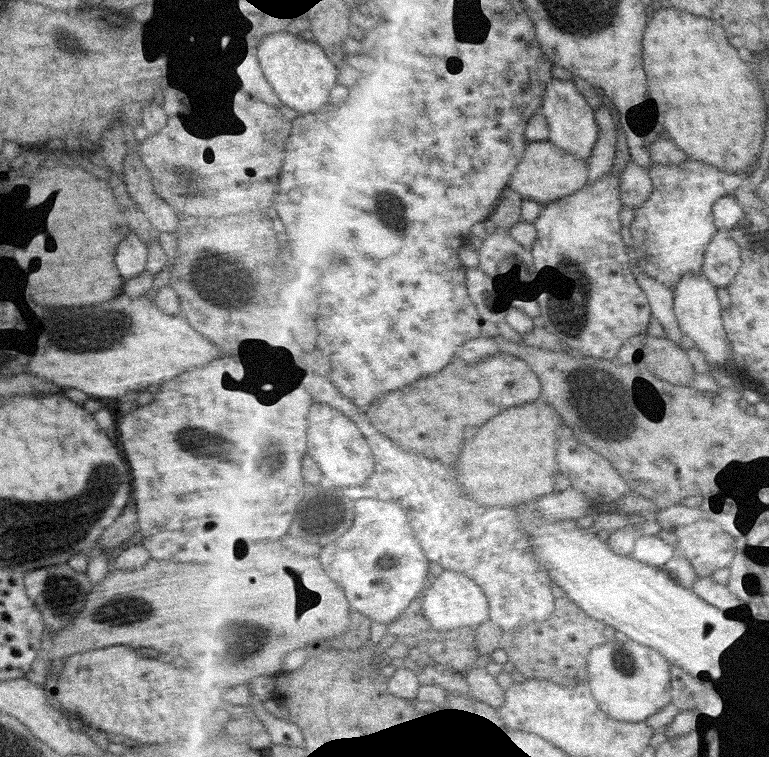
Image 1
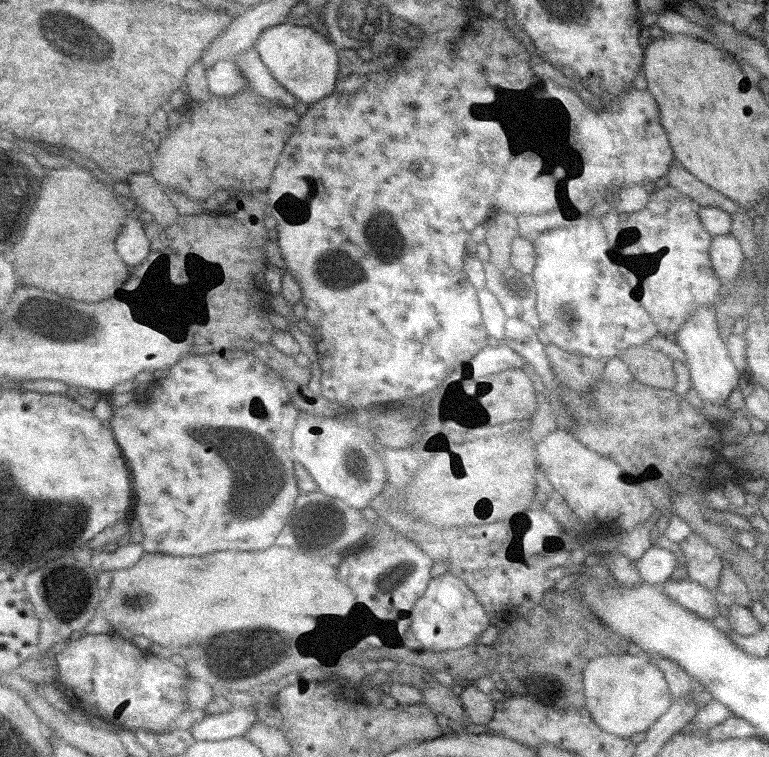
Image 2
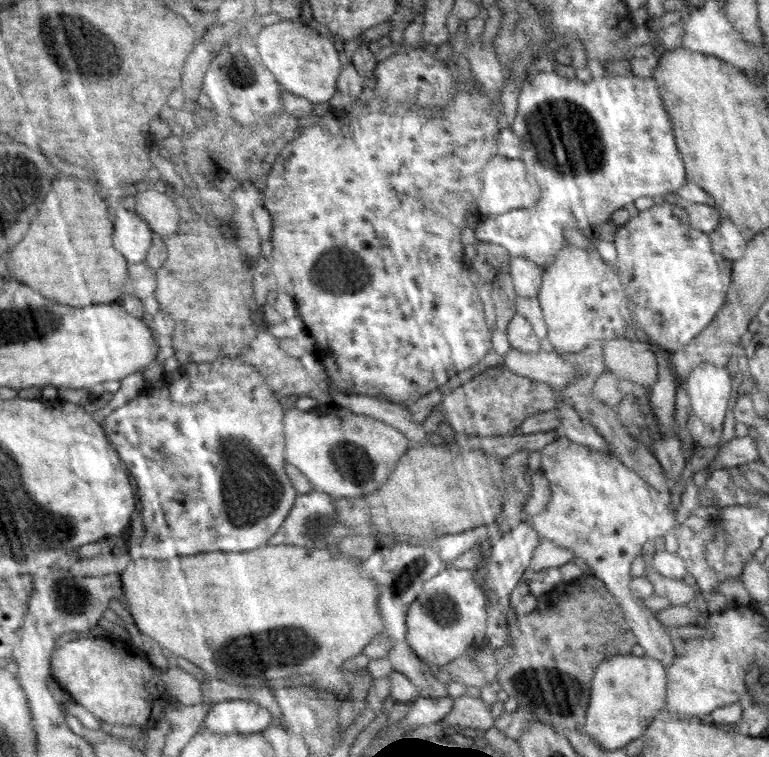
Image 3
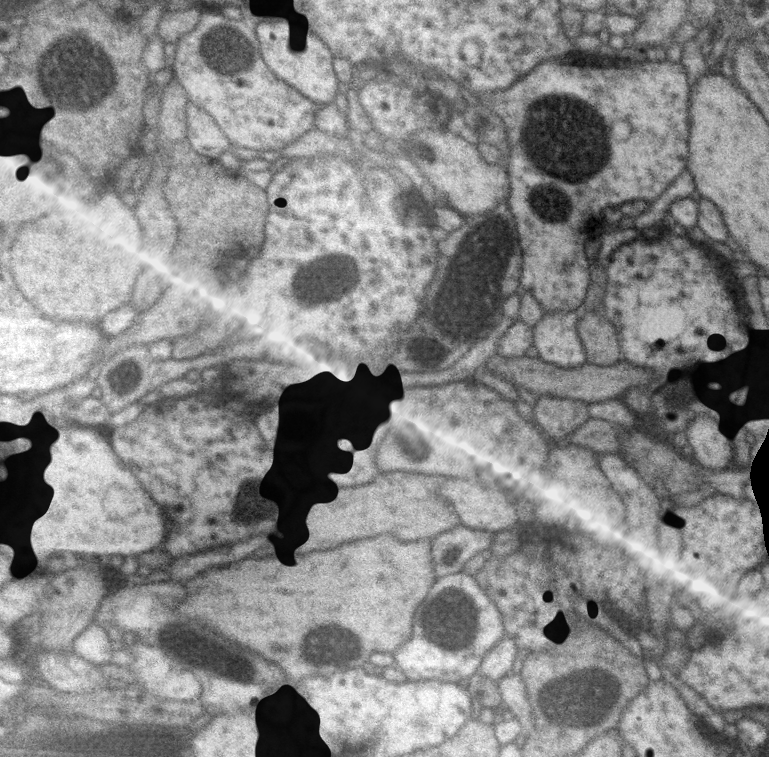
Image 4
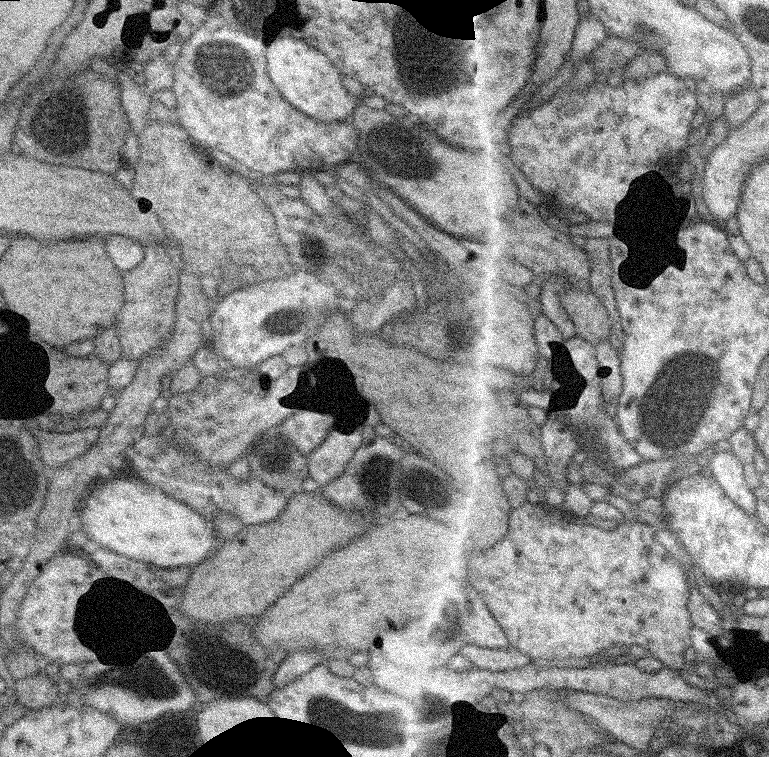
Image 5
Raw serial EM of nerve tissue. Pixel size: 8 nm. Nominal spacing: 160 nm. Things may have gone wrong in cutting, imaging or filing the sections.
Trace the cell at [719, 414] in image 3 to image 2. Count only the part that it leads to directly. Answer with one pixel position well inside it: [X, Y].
[712, 375]

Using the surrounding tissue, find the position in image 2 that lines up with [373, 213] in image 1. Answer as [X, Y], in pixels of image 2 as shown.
[371, 223]

